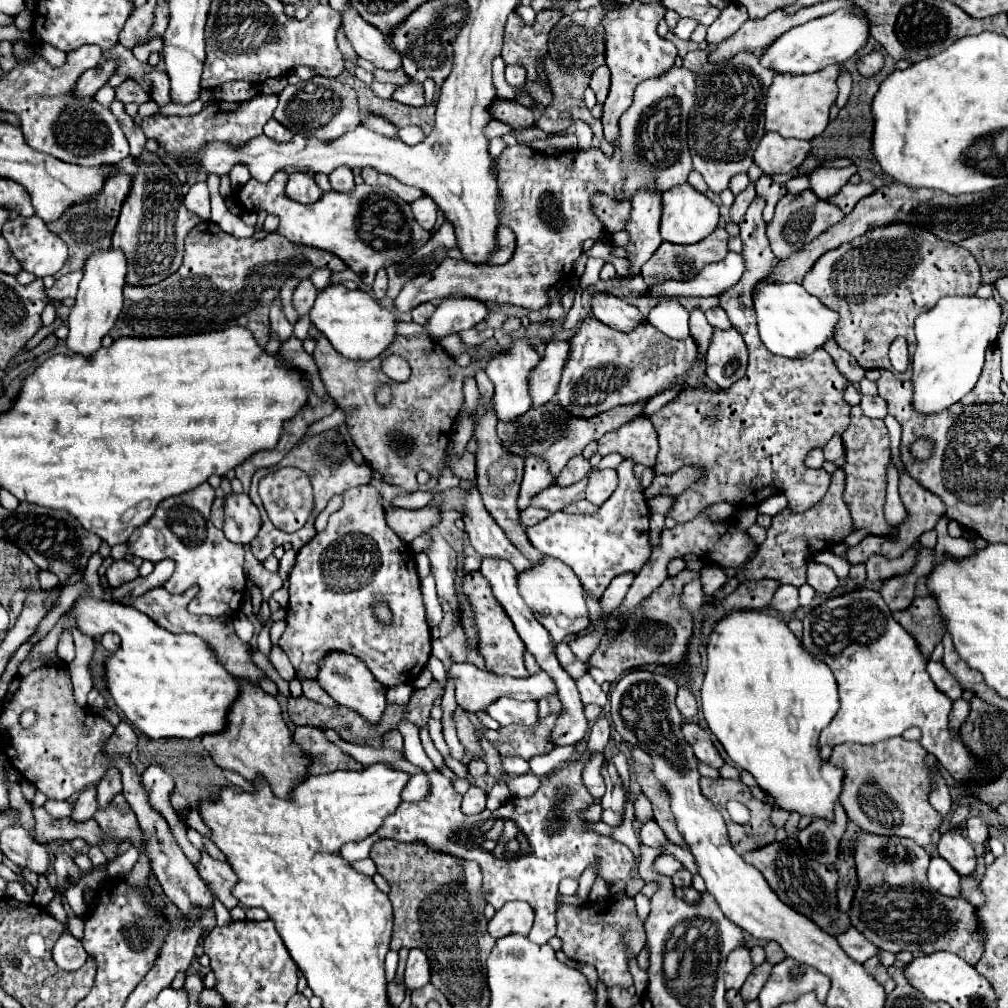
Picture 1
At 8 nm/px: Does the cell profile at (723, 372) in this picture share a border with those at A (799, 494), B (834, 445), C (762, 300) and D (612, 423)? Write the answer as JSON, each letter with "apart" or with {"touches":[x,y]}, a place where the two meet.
{"A":{"touches":[747,357]},"B":"apart","C":"apart","D":"apart"}

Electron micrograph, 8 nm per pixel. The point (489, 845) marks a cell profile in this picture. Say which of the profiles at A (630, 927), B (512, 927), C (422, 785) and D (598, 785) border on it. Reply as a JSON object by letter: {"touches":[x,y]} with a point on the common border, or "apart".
{"A":{"touches":[555,918]},"B":{"touches":[530,907]},"C":{"touches":[427,795]},"D":{"touches":[582,780]}}

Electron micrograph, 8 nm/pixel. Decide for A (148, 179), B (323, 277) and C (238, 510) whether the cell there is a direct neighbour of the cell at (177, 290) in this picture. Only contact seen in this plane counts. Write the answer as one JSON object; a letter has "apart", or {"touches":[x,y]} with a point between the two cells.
{"A":{"touches":[177,269]},"B":{"touches":[321,268]},"C":"apart"}

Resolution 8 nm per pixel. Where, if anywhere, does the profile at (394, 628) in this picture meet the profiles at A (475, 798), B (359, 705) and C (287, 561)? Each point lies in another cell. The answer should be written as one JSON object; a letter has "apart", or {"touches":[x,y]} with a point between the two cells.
{"A":"apart","B":{"touches":[355,656]},"C":{"touches":[292,566]}}

